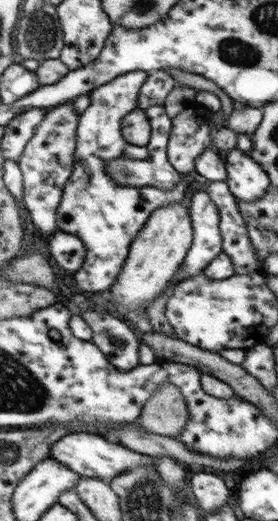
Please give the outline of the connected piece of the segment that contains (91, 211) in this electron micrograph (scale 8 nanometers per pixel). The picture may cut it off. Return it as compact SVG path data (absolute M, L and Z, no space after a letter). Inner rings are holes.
M139 70L117 76L109 84L102 84L89 93L91 103L78 117L73 173L63 186L56 226L61 232L77 234L86 244L87 257L84 264L73 273L78 287L85 294L109 293L125 267L134 239L145 227L147 220L164 205L181 202L187 189L185 178L181 178L170 190L122 187L107 170L110 161L123 157L143 161L149 157L146 146L131 145L123 134L123 121L138 108L141 89L149 77L150 72Z

